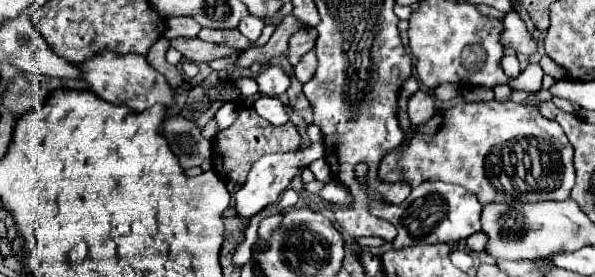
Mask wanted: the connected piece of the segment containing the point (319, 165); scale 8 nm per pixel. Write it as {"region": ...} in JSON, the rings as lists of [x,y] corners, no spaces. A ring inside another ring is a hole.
{"region":[[[320,158],[318,162],[312,162],[308,168],[314,172],[314,176],[316,176],[318,180],[322,180],[322,182],[330,182],[330,180],[332,180],[330,166],[326,166],[326,160],[324,160],[324,158]]]}

